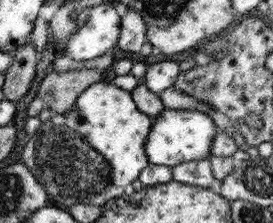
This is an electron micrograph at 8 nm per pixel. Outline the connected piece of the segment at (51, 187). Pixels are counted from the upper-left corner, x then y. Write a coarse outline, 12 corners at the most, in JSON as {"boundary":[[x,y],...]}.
{"boundary":[[111,82],[20,157],[50,205],[100,207],[144,166],[152,118]]}

